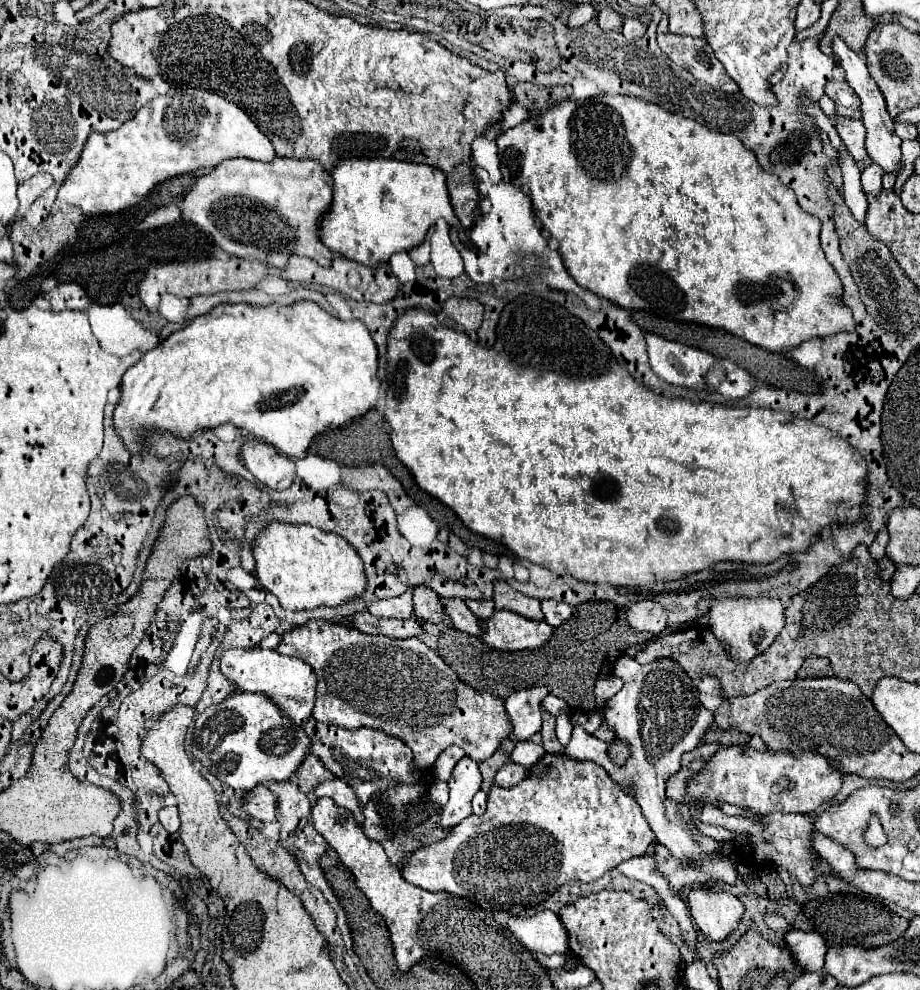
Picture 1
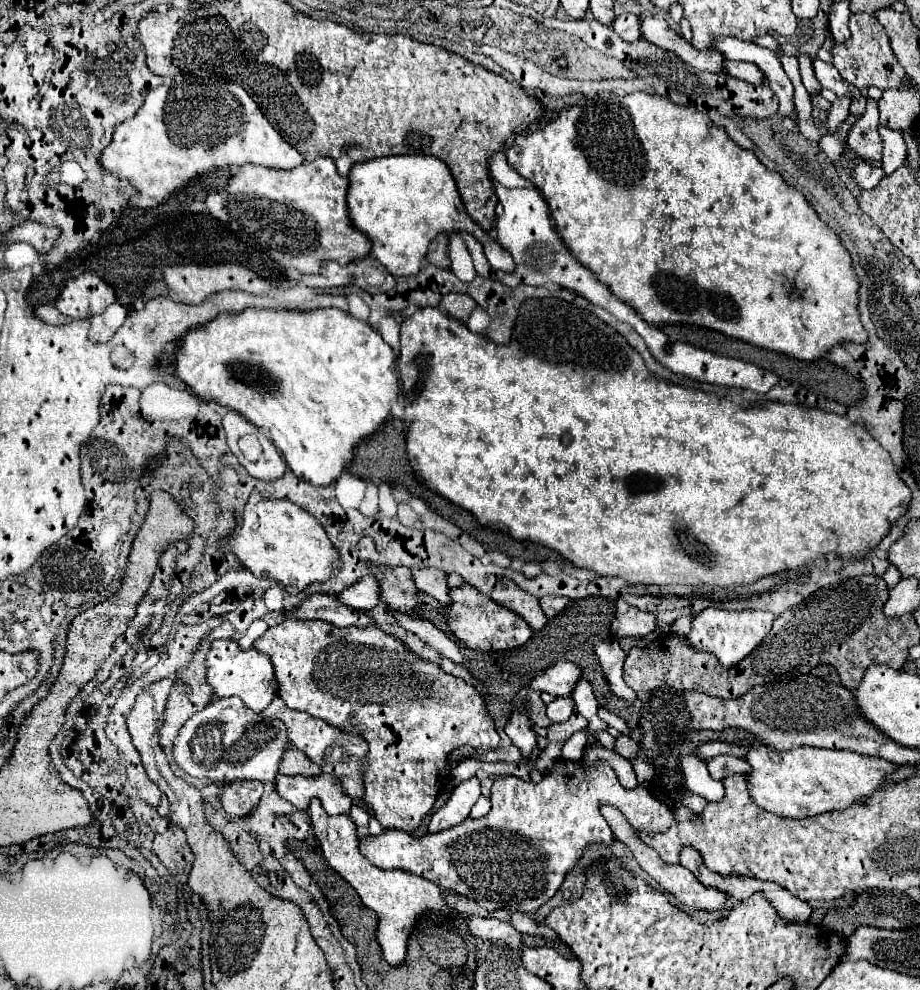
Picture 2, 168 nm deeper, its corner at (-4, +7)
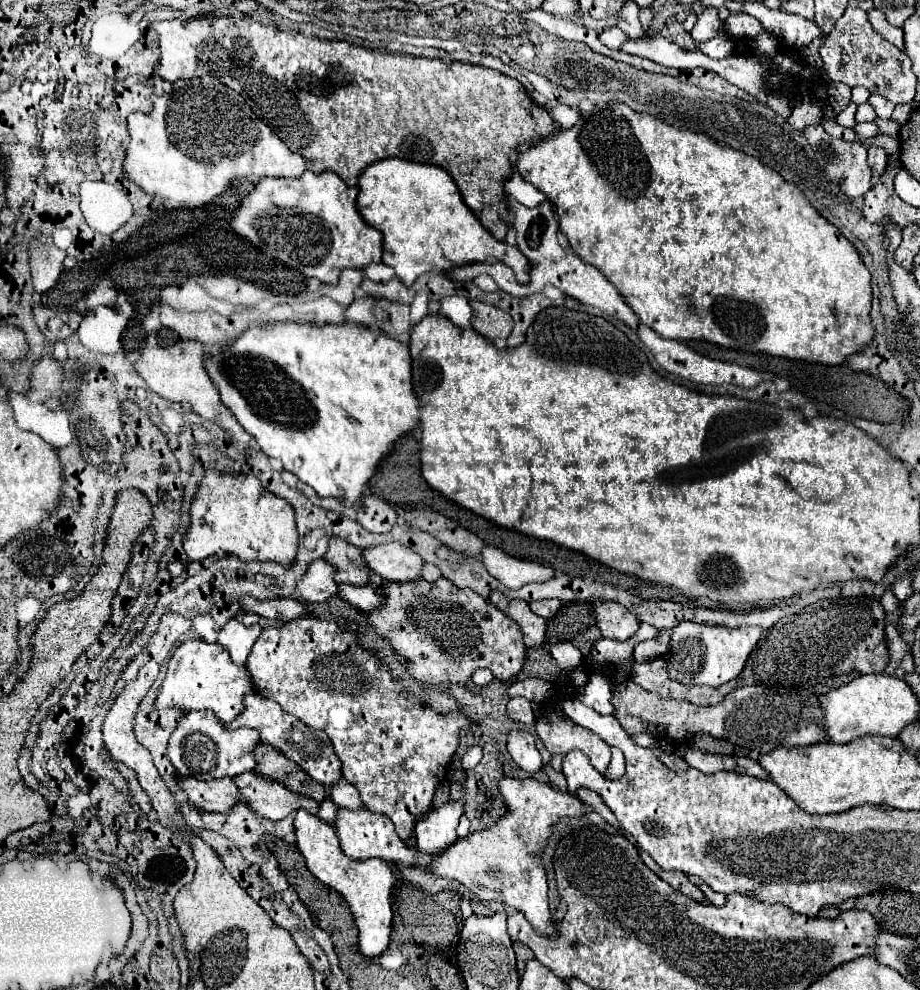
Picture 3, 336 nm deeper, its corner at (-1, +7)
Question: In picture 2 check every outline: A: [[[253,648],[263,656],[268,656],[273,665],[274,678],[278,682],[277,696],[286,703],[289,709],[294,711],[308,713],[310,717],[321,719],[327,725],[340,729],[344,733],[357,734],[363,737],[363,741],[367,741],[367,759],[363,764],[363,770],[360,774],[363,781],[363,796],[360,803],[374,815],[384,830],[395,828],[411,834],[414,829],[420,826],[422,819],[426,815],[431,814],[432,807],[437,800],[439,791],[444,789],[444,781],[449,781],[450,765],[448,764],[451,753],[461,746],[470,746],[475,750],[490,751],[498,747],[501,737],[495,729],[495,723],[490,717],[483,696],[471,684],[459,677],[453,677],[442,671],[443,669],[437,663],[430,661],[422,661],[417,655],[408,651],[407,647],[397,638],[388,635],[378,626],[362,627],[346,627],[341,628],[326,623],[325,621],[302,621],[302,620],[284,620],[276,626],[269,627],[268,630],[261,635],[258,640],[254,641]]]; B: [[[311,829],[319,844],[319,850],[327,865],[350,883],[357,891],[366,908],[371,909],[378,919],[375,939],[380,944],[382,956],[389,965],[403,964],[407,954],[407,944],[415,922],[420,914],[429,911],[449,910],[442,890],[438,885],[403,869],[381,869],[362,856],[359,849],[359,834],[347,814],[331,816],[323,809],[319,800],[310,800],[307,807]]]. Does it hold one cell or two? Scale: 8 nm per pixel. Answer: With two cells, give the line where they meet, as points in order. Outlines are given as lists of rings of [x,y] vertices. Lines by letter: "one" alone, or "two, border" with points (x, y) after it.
A: one
B: one

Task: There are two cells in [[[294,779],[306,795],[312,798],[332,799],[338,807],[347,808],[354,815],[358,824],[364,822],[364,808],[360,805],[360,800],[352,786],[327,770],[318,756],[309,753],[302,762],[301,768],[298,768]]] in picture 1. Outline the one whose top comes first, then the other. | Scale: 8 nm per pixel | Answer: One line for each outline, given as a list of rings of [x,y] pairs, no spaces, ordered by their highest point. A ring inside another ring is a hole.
[[[311,753],[306,756],[306,759],[301,764],[301,768],[298,768],[298,772],[296,772],[294,777],[301,791],[309,796],[313,795],[314,789],[318,787],[319,784],[325,783],[326,780],[336,778],[337,776],[324,767],[322,760]]]
[[[336,778],[326,780],[314,789],[312,798],[327,797],[334,800],[334,803],[341,808],[347,808],[354,815],[358,824],[362,824],[365,819],[364,808],[360,805],[358,796],[352,789],[352,786],[345,780]]]

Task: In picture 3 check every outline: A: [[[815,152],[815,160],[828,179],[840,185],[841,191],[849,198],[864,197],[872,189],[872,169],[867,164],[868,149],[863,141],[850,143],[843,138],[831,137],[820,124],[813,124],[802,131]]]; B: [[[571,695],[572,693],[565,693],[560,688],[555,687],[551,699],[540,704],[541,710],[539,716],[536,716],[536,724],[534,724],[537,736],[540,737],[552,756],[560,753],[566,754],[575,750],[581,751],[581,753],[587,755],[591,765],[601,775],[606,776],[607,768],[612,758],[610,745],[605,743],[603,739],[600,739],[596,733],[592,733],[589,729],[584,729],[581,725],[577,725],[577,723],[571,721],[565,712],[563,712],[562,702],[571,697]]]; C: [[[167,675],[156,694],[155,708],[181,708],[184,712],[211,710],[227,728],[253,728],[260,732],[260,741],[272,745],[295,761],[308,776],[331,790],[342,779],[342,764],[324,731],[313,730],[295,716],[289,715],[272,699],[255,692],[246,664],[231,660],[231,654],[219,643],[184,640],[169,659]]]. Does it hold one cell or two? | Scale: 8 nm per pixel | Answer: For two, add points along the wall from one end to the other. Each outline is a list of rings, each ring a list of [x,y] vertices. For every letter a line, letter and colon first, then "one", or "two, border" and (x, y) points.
A: one
B: one
C: two, border (254, 692), (249, 692), (243, 697), (243, 710), (226, 724)

